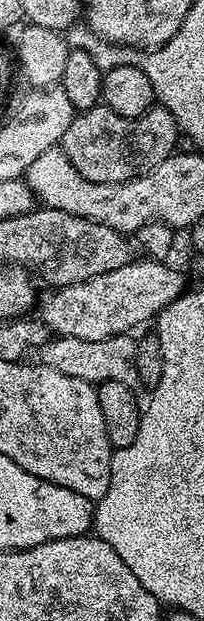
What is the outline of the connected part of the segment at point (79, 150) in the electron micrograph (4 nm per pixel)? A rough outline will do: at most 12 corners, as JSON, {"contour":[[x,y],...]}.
{"contour":[[164,106],[75,114],[60,149],[80,177],[127,183],[175,154]]}

